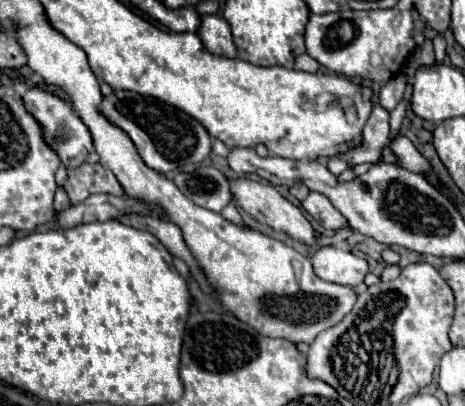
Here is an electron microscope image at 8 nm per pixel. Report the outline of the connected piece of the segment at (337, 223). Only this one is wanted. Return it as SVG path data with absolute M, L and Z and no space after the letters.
M309 192L309 196L303 200L303 208L327 230L339 230L347 226L347 218L331 204L331 200L327 200L327 196L319 192Z

